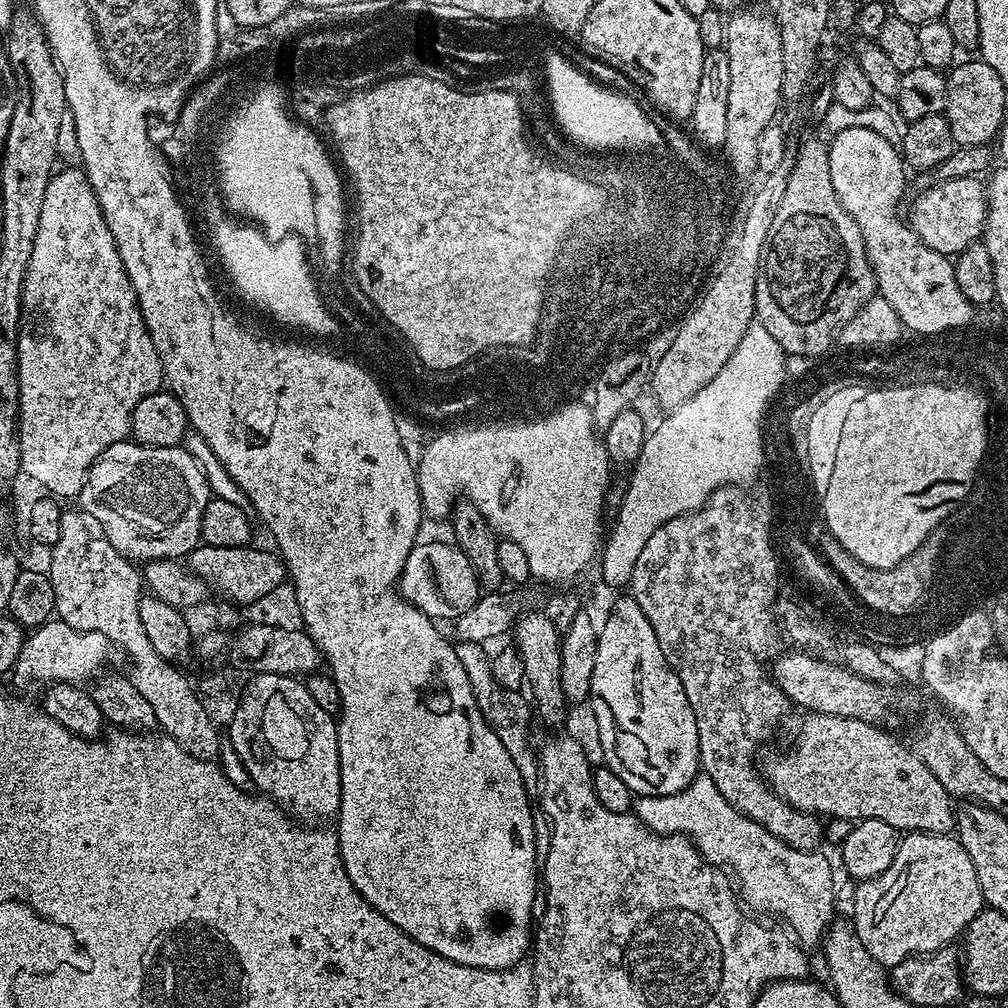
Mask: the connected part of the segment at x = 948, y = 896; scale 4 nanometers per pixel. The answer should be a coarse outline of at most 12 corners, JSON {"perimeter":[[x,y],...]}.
{"perimeter":[[907,833],[850,919],[888,970],[986,907],[952,834]]}

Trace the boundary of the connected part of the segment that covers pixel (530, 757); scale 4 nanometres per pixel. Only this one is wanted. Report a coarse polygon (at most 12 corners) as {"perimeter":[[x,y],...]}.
{"perimeter":[[456,644],[478,710],[535,785],[540,762],[528,733],[533,709],[494,682],[489,653]]}

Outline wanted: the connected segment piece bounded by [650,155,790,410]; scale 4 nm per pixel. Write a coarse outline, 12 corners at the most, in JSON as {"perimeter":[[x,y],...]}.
{"perimeter":[[765,165],[728,265],[650,374],[671,410],[722,370],[755,319],[757,267],[790,178]]}

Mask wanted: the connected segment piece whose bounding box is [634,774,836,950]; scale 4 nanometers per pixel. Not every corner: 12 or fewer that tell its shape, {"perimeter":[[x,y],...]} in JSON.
{"perimeter":[[714,778],[641,796],[634,815],[688,837],[749,909],[805,949],[836,908],[831,862],[743,816]]}

